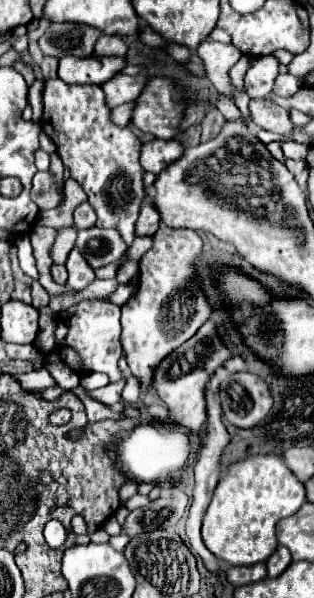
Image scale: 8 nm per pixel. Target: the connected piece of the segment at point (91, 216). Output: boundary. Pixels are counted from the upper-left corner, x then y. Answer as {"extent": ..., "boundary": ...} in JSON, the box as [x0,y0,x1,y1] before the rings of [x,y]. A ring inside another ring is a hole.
{"extent":[74,202,96,230],"boundary":[[[82,202],[74,210],[74,226],[78,230],[82,230],[82,228],[92,228],[94,224],[96,224],[96,212],[92,210],[92,206],[88,202]]]}

